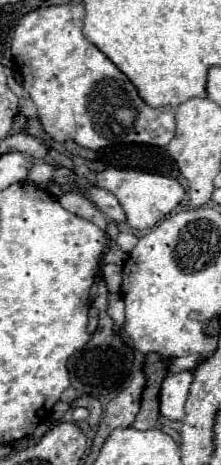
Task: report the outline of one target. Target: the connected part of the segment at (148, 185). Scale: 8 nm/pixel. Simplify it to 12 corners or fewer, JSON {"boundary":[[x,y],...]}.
{"boundary":[[109,167],[95,185],[127,223],[155,227],[185,197],[177,179]]}

